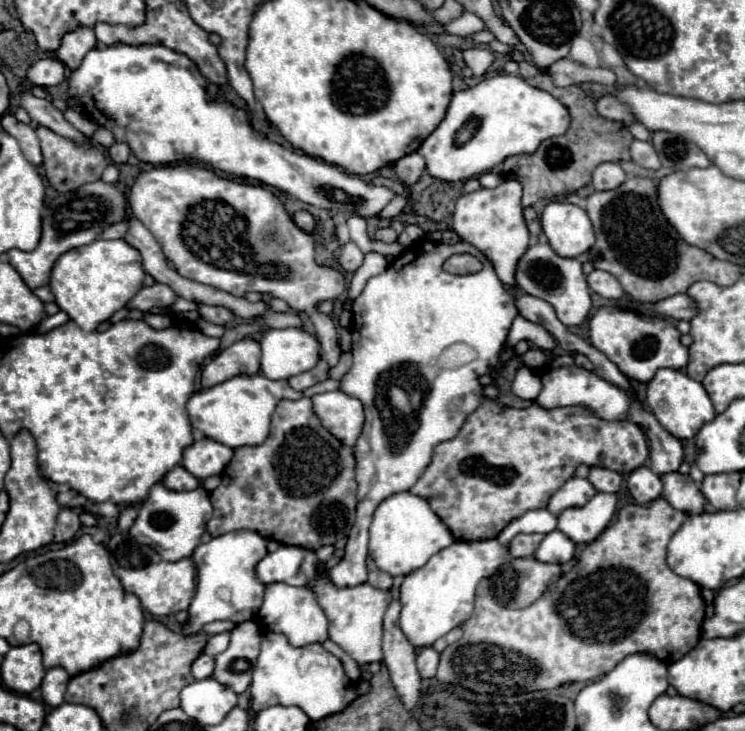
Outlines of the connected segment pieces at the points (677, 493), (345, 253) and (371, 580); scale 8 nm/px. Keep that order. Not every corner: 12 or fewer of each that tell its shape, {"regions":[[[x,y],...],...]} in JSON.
{"regions":[[[662,476],[664,496],[686,514],[704,512],[706,498],[690,476]],[[354,242],[342,246],[340,264],[356,272],[364,254]],[[368,558],[368,584],[390,590],[392,576],[378,570]]]}

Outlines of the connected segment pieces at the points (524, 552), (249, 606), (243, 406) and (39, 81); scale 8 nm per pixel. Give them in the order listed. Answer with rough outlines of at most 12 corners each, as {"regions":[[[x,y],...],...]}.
{"regions":[[[518,534],[510,544],[512,558],[532,556],[544,534]],[[254,530],[194,550],[196,596],[182,634],[256,620],[268,554]],[[262,374],[190,396],[192,428],[224,446],[258,446],[282,398]],[[42,58],[30,66],[28,80],[42,88],[64,80],[58,58]]]}

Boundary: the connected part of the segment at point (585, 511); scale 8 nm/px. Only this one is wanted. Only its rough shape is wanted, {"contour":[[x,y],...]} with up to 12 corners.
{"contour":[[598,492],[558,516],[576,544],[592,542],[614,518],[616,494]]}

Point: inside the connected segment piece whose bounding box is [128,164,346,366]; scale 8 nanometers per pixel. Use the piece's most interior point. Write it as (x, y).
(236, 237)

